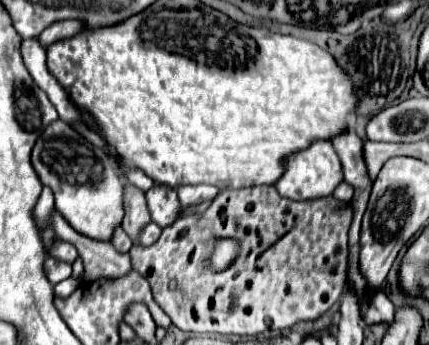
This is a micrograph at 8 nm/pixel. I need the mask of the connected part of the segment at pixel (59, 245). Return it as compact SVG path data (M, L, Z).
M57 239L57 243L53 243L51 257L59 259L59 261L65 261L65 263L73 263L79 255L77 255L77 249L71 243L65 243L65 241Z

